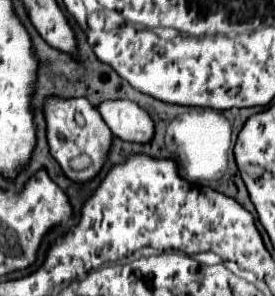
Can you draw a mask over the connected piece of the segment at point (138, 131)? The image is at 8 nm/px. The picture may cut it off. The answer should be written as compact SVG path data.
M107 100L97 110L105 124L111 128L113 136L135 144L151 142L155 124L151 116L137 104L131 104L131 100Z

